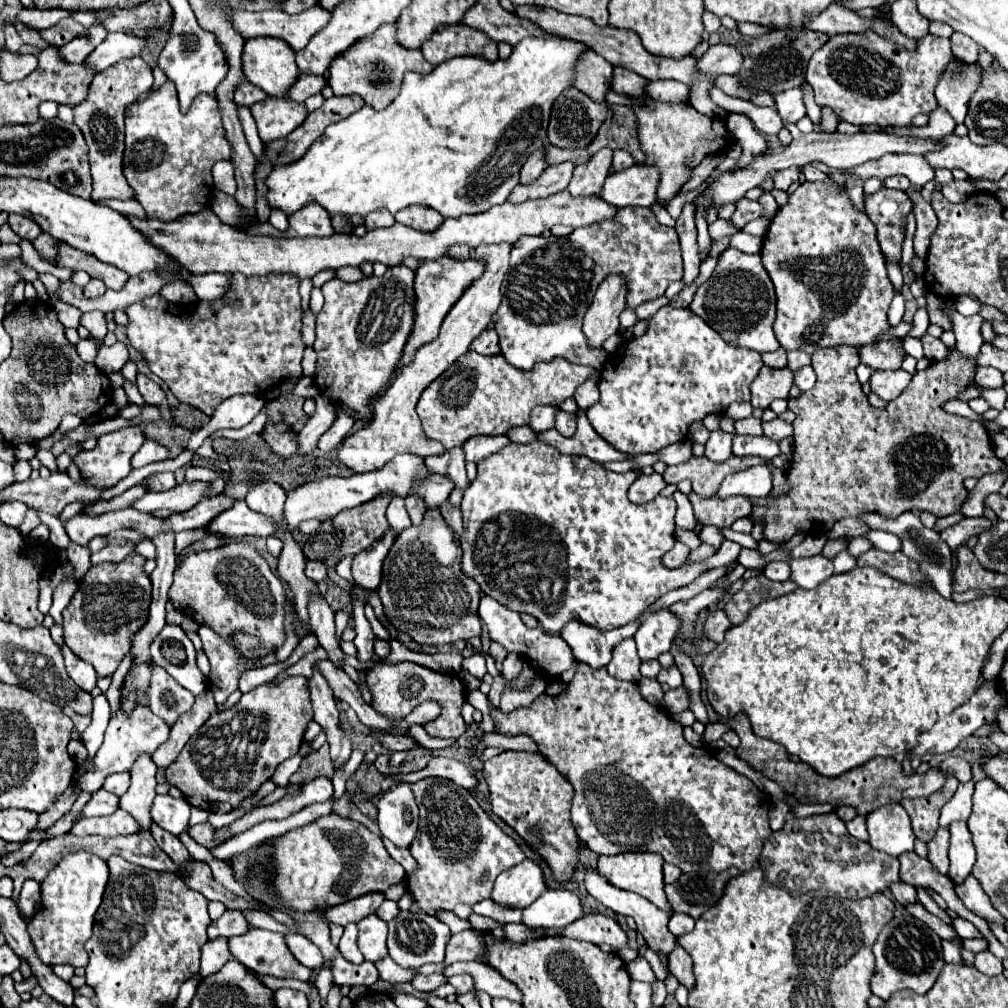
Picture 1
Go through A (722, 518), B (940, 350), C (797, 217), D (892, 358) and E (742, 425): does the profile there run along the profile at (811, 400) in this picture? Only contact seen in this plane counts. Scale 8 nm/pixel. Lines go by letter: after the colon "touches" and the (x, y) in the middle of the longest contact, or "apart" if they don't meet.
A: touches (751, 506)
B: touches (943, 359)
C: touches (835, 345)
D: touches (858, 355)
E: apart

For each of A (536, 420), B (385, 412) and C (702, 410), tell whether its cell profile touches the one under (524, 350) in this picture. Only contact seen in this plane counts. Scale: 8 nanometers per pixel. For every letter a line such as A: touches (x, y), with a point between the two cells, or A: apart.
A: apart
B: touches (502, 283)
C: touches (604, 362)

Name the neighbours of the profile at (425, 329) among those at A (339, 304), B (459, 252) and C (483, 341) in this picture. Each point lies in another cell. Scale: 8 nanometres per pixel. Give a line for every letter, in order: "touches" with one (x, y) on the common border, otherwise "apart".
A: touches (411, 319)
B: touches (458, 260)
C: apart

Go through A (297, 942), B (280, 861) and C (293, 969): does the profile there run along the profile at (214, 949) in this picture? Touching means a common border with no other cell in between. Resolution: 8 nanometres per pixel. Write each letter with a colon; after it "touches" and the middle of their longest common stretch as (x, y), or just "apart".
A: apart
B: apart
C: touches (229, 948)

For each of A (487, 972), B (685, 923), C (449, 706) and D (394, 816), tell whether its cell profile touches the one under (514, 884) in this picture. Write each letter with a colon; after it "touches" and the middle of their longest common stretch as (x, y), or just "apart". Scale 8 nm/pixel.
A: apart
B: apart
C: apart
D: apart

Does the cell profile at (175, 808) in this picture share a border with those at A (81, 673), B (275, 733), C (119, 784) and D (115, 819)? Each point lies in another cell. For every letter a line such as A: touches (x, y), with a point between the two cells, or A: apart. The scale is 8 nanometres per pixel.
A: apart
B: touches (186, 800)
C: apart
D: apart

